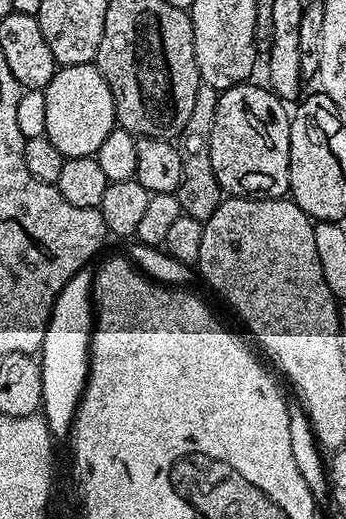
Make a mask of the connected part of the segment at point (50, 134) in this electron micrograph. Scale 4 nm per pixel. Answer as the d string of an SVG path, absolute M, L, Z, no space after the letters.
M94 65L56 69L45 91L45 136L63 153L64 159L92 157L101 148L101 140L105 140L105 136L109 136L116 126L115 105L109 84Z

